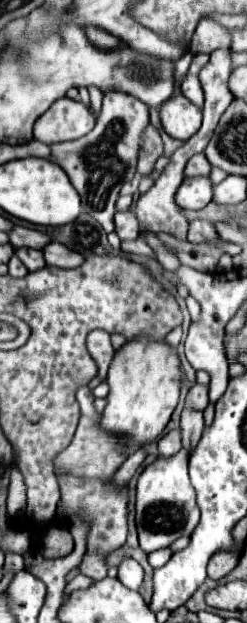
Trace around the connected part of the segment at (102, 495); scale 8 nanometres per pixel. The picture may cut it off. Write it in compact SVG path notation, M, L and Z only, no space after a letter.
M58 476L60 482L60 506L66 516L74 512L82 512L90 522L90 532L88 532L88 550L86 556L80 564L80 570L90 576L92 580L102 580L106 578L106 554L120 548L126 542L128 534L128 522L126 522L126 490L118 490L112 486L112 482L102 482L102 480L78 480L76 476Z

